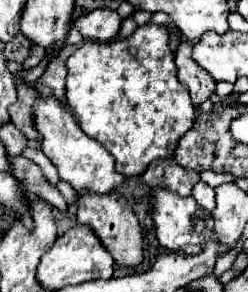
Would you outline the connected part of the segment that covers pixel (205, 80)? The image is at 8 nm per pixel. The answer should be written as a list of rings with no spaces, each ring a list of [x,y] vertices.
[[[191,42],[179,44],[175,50],[175,64],[179,68],[181,84],[185,84],[191,94],[193,106],[201,106],[215,94],[213,78],[209,78],[209,72],[201,70],[201,66],[197,66],[191,58]]]

